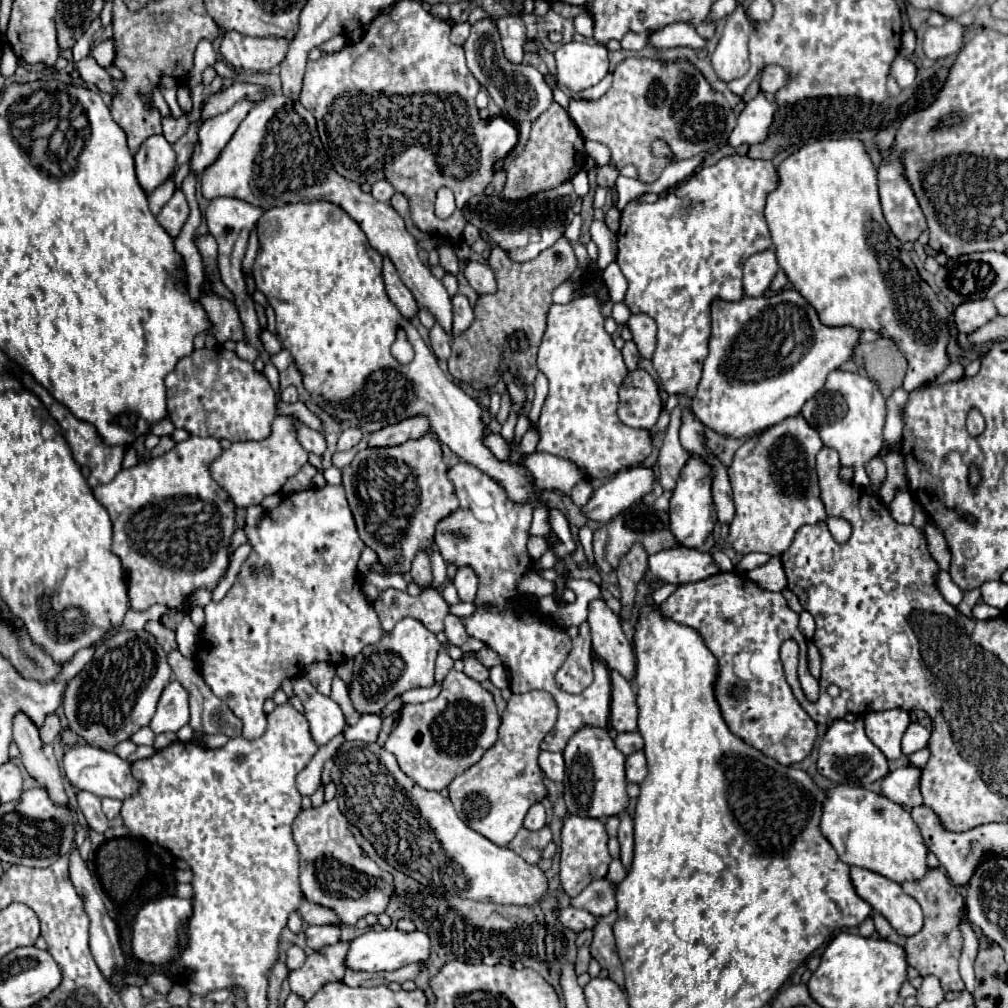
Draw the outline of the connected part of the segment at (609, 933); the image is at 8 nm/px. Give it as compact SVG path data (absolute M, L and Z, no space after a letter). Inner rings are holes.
M609 913L605 917L599 917L593 927L593 943L591 943L591 955L599 961L603 969L609 971L609 977L623 987L623 969L621 959L617 955L615 937L613 937L613 923L617 921L617 913Z

